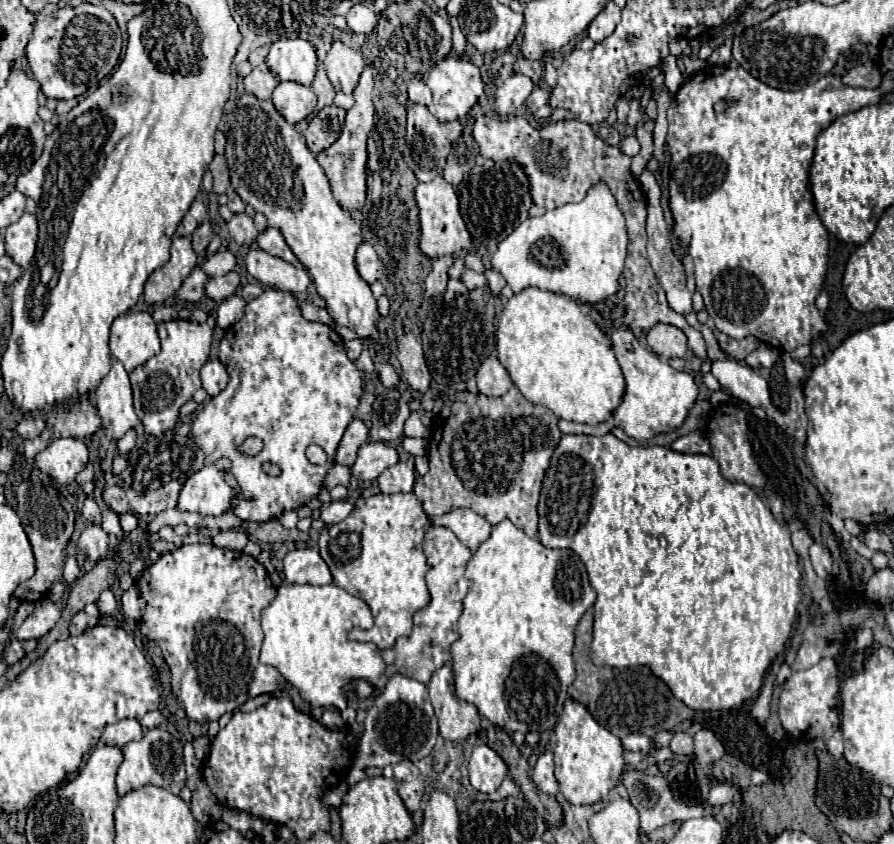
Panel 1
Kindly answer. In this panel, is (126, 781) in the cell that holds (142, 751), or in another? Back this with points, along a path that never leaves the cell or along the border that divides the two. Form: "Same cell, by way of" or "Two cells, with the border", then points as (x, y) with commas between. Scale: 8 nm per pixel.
Same cell, by way of (135, 764)

